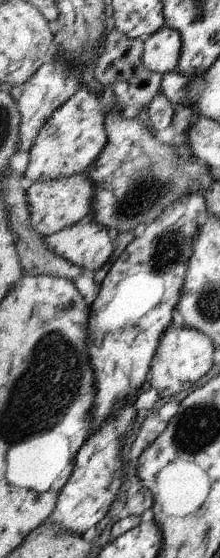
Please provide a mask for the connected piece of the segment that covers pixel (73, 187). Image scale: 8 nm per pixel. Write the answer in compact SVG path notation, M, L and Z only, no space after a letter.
M87 172L57 180L36 182L28 189L28 201L33 215L32 225L44 237L53 236L90 215L96 195L97 183Z

